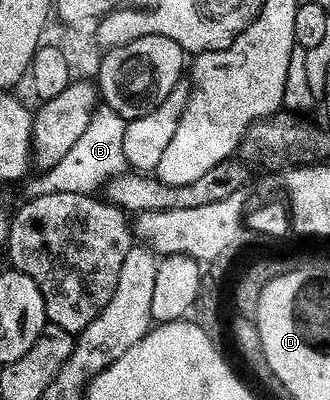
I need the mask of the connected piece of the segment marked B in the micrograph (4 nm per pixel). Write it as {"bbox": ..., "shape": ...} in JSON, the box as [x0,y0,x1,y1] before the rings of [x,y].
{"bbox":[23,104,128,200],"shape":[[[100,104],[83,131],[83,135],[69,148],[69,153],[59,160],[54,168],[46,169],[35,177],[32,176],[23,184],[23,197],[31,200],[38,195],[55,193],[90,193],[94,194],[102,188],[112,177],[119,176],[128,168],[124,153],[124,127],[126,121],[117,115],[112,108]]]}

